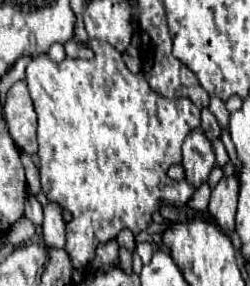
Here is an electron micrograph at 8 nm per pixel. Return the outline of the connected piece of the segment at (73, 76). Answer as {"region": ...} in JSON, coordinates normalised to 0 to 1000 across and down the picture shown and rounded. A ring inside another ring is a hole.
{"region":[[[364,136],[360,150],[380,157],[380,206],[368,210],[276,210],[260,203],[252,217],[212,217],[188,189],[164,189],[148,203],[132,203],[108,231],[108,294],[116,294],[116,322],[124,343],[140,357],[140,392],[156,406],[156,448],[148,448],[148,490],[156,490],[156,615],[164,615],[164,657],[188,685],[196,706],[228,706],[244,727],[284,741],[284,776],[268,776],[260,804],[268,804],[268,853],[260,874],[268,888],[284,888],[284,923],[308,944],[356,944],[372,902],[380,902],[380,874],[412,853],[428,853],[436,839],[460,839],[468,818],[492,797],[516,797],[532,818],[556,818],[564,804],[580,804],[604,783],[604,755],[620,734],[636,734],[652,713],[708,713],[708,720],[740,720],[748,699],[772,685],[780,657],[748,633],[708,636],[684,629],[668,615],[668,594],[684,573],[716,573],[724,566],[724,503],[740,490],[740,476],[780,455],[796,441],[796,378],[756,350],[756,343],[708,343],[708,350],[668,350],[652,336],[636,336],[628,322],[612,322],[588,294],[588,280],[572,273],[572,259],[532,259],[516,252],[516,238],[500,231],[484,185],[448,164],[436,150]]]}

